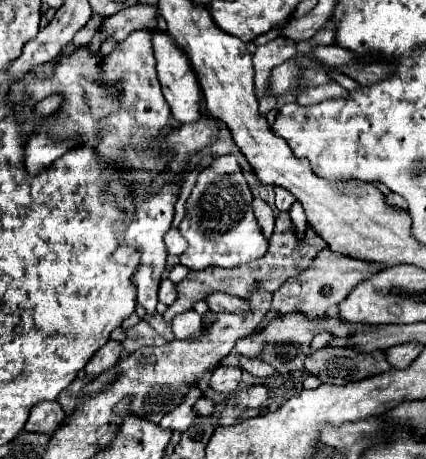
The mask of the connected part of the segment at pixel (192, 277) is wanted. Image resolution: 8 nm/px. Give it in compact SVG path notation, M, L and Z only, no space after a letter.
M286 211L278 213L278 219L276 219L276 229L270 237L270 247L268 247L268 253L258 259L258 263L246 263L242 267L234 267L230 271L226 269L218 269L218 267L208 267L208 269L202 269L202 271L190 271L176 287L178 287L178 299L166 309L164 313L164 319L166 323L170 323L174 319L174 315L178 313L184 313L188 309L192 309L192 305L200 299L206 299L210 293L214 291L220 291L220 293L230 293L230 295L236 295L236 297L242 297L242 299L248 299L248 295L252 295L254 291L270 291L274 293L286 279L302 273L302 269L310 267L312 259L326 247L326 241L312 231L312 225L308 225L306 229L306 235L304 239L298 239L296 235L296 227L294 223L290 221L290 215Z

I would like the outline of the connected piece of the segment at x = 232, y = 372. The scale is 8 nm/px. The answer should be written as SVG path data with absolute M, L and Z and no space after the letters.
M220 365L218 369L214 369L212 373L212 379L210 379L210 385L220 391L220 393L230 393L238 387L240 383L240 375L242 375L242 369L240 367L228 367L228 365Z

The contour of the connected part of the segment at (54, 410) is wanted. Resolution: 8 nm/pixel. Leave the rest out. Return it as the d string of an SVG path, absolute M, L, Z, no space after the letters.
M40 401L32 407L30 417L26 421L26 431L32 433L54 433L62 421L66 419L66 413L62 411L58 401Z

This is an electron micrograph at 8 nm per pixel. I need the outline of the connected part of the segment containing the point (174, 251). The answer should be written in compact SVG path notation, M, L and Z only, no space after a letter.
M176 227L168 229L168 233L164 235L164 241L166 241L166 247L168 247L168 255L182 255L188 247L186 239L182 237L182 233Z

